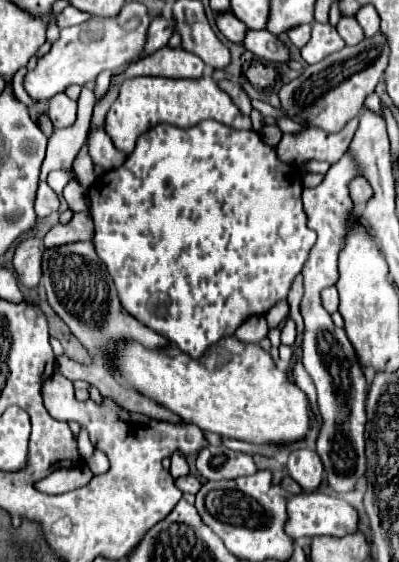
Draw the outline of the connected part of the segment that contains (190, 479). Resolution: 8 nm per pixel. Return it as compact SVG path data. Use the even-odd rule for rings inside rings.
M181 476L181 478L175 478L175 486L177 486L181 492L197 494L197 490L201 488L201 482L199 482L195 476Z

